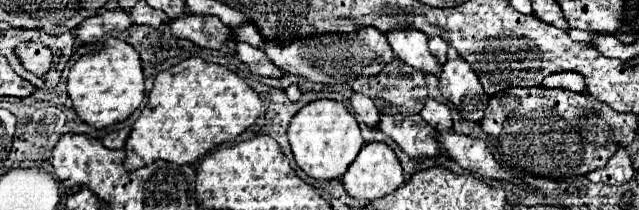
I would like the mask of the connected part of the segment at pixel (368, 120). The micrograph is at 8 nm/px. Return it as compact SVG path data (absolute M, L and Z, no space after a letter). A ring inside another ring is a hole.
M352 93L350 97L350 107L358 115L358 119L370 127L378 125L378 109L370 97L364 97L362 93Z

